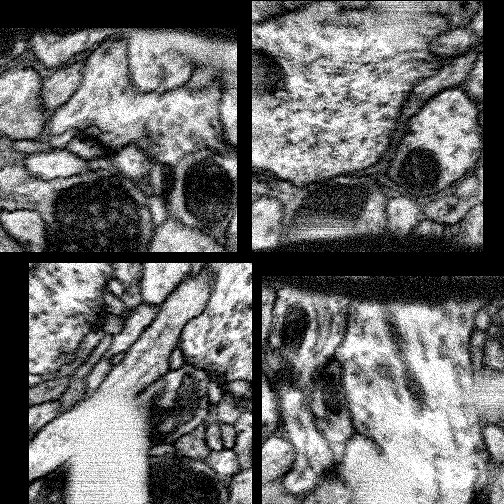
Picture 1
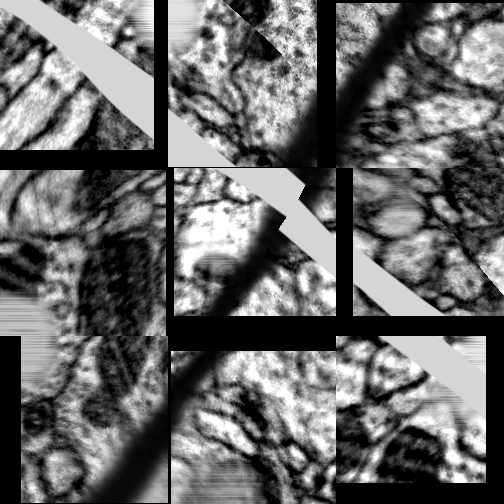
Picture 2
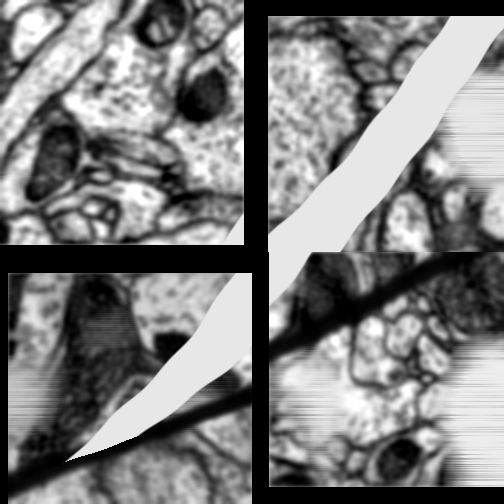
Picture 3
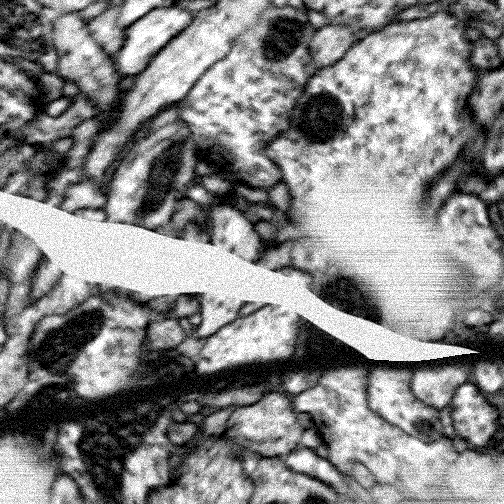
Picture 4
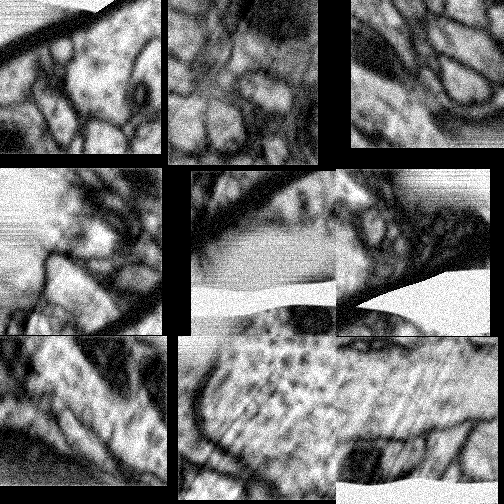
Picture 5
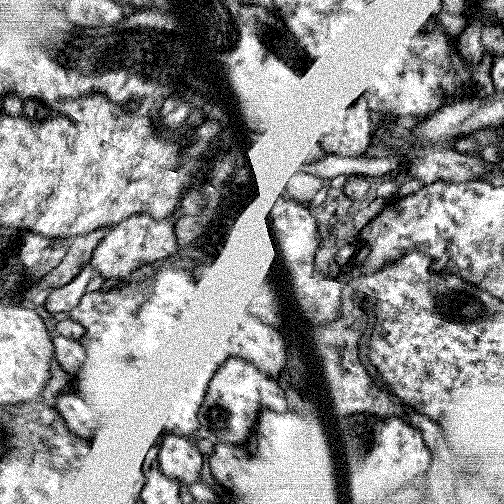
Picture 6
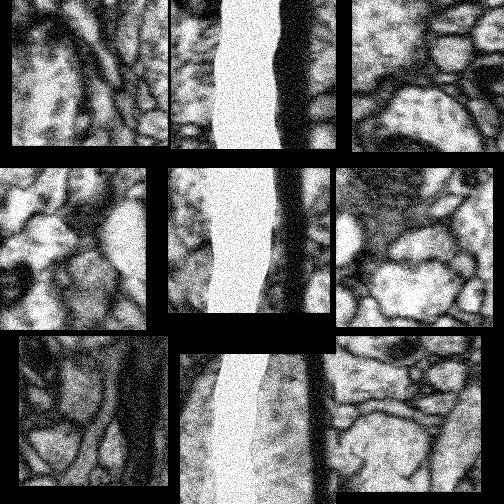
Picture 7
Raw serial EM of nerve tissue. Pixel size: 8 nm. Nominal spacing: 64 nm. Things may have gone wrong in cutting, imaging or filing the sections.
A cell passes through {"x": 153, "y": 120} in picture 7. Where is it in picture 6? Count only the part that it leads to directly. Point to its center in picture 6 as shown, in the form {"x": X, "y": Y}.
{"x": 355, "y": 188}

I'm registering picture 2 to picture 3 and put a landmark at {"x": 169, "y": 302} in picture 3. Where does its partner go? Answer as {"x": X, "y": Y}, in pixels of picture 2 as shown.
{"x": 228, "y": 225}

